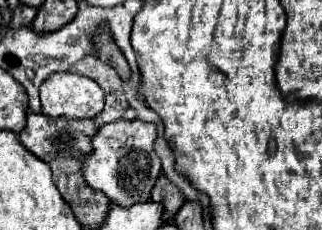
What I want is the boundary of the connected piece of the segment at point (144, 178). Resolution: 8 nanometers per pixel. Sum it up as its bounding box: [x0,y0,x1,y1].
[85,119,161,207]

